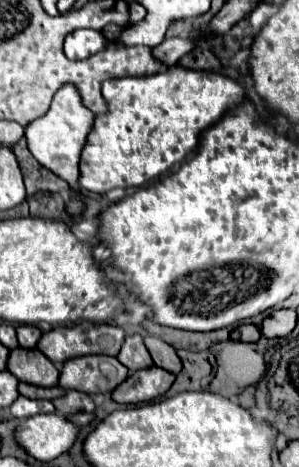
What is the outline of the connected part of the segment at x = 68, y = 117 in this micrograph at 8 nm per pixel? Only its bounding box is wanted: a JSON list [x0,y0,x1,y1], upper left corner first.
[26,85,94,189]

